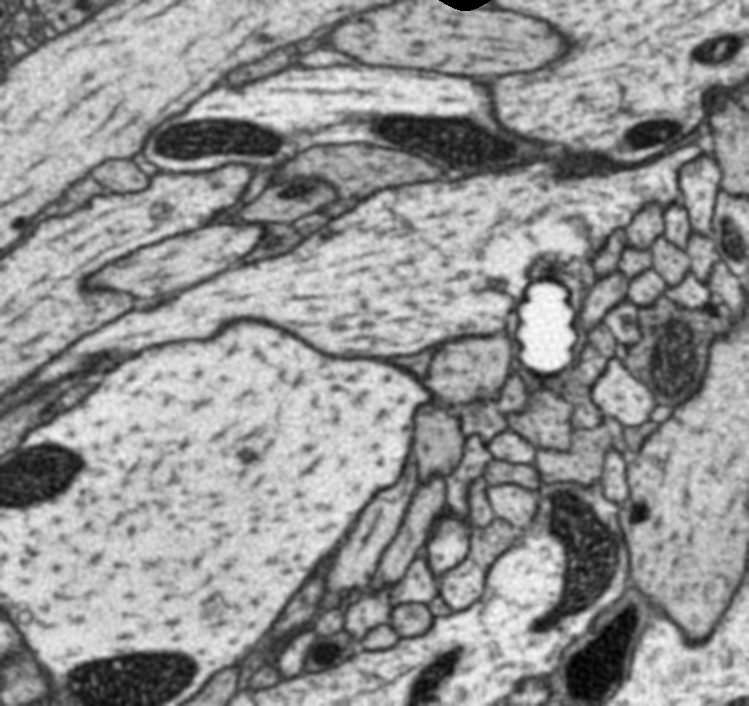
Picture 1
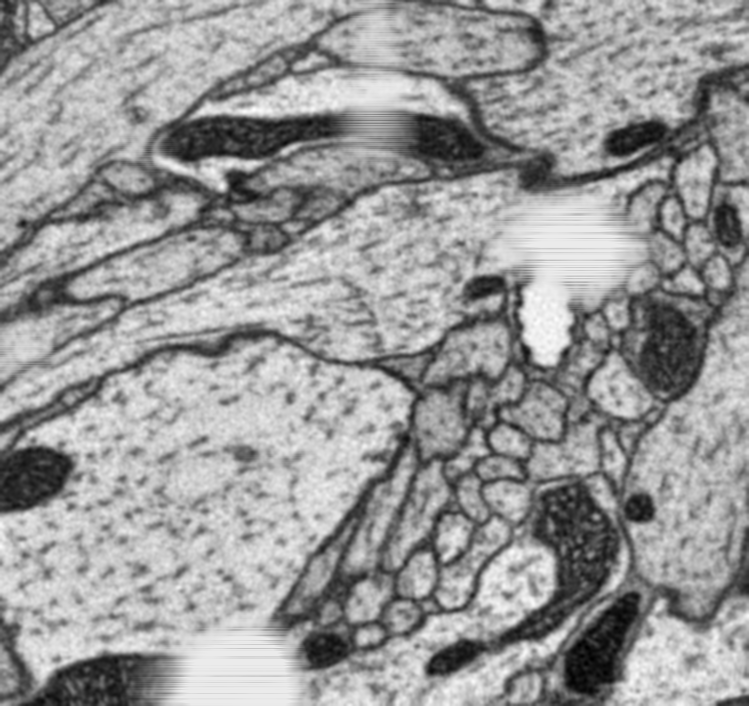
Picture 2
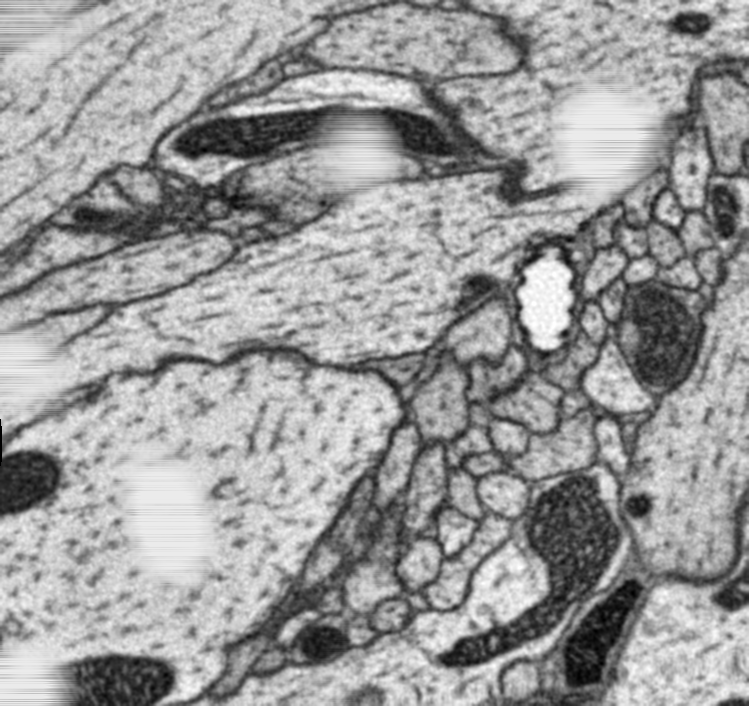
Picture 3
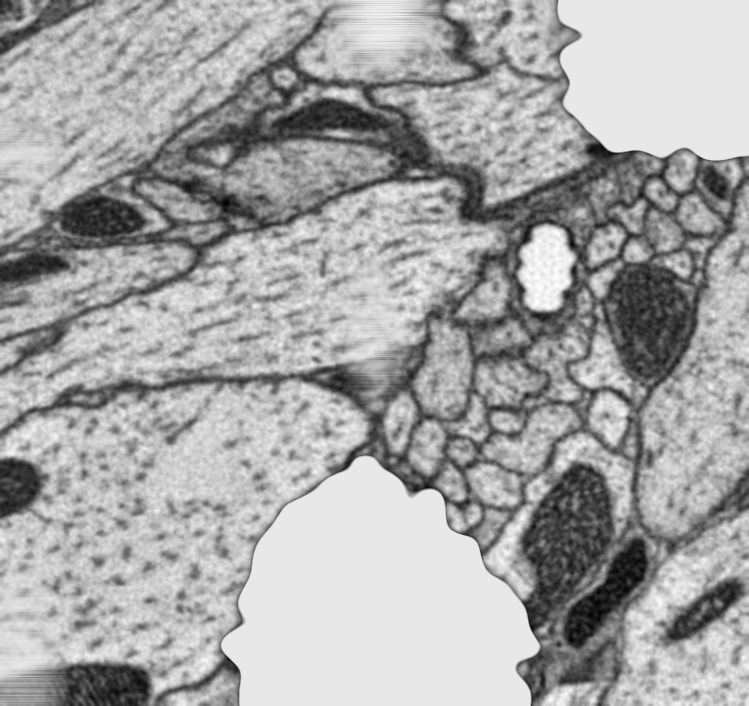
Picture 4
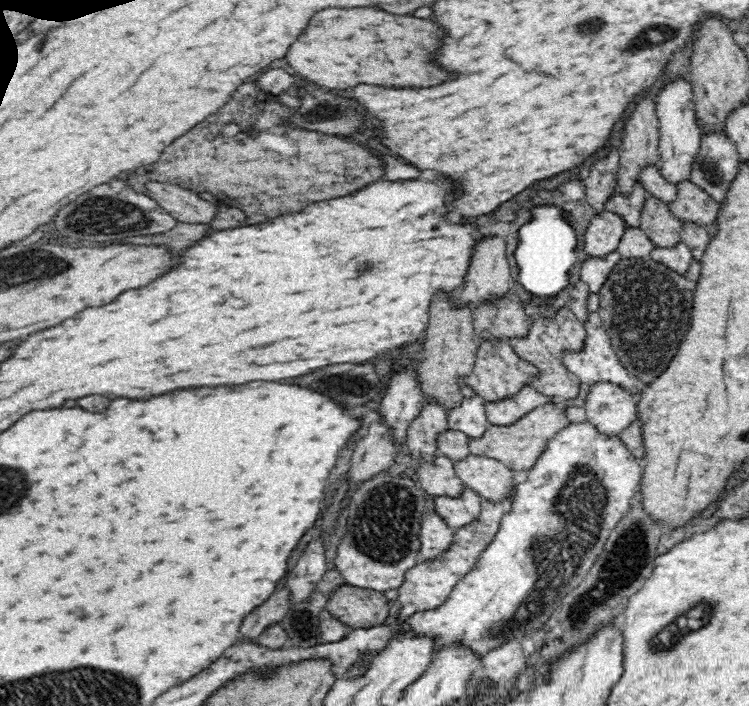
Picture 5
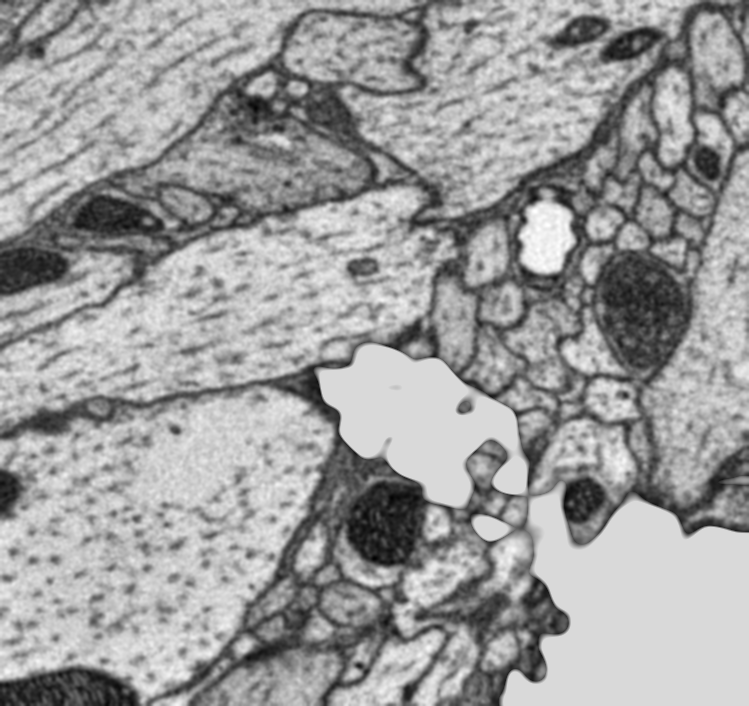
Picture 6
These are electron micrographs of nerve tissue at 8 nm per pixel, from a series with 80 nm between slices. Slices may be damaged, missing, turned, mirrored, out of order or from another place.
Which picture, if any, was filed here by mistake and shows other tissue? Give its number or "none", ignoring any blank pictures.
none

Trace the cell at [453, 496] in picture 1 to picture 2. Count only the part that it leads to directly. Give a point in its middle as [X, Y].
[475, 448]

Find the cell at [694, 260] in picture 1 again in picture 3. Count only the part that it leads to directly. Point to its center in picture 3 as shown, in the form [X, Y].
[696, 234]

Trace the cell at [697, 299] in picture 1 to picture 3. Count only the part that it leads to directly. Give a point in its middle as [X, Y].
[684, 276]

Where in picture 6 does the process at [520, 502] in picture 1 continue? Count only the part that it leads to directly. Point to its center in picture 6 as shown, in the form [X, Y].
[485, 473]

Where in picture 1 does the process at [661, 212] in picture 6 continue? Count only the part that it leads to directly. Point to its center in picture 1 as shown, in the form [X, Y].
[673, 266]

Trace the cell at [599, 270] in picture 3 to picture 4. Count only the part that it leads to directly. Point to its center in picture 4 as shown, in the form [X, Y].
[606, 244]

